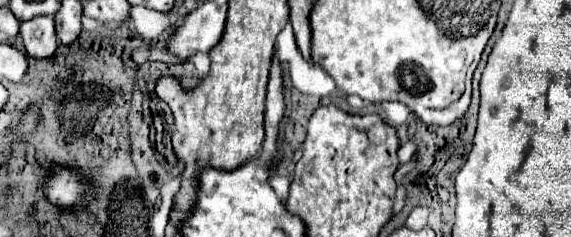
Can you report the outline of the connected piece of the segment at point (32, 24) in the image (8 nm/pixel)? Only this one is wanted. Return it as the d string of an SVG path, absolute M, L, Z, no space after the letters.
M36 16L20 24L20 36L32 58L50 58L56 52L58 38L52 16Z

